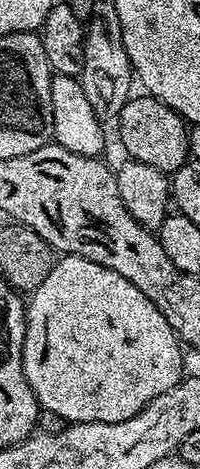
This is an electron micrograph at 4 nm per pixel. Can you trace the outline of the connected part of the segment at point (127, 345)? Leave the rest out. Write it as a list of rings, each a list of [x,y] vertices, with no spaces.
[[[63,255],[53,265],[49,277],[45,277],[45,281],[41,281],[41,285],[36,291],[30,292],[25,303],[25,310],[27,313],[25,341],[23,342],[25,381],[29,381],[40,408],[57,413],[57,417],[61,417],[68,424],[129,421],[129,417],[141,413],[141,409],[145,409],[145,405],[149,405],[149,401],[153,401],[153,397],[173,389],[179,380],[184,378],[184,348],[181,346],[179,338],[173,333],[169,321],[165,321],[165,317],[161,317],[161,309],[157,309],[157,305],[153,305],[153,301],[149,301],[149,297],[145,297],[145,293],[141,293],[141,289],[137,289],[137,285],[133,285],[133,281],[125,281],[125,277],[121,277],[121,273],[117,273],[114,269],[105,269],[105,265],[97,265],[97,261],[89,261],[80,255]]]

